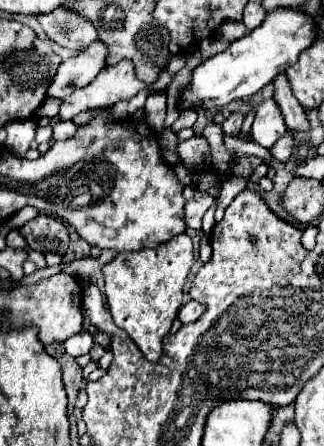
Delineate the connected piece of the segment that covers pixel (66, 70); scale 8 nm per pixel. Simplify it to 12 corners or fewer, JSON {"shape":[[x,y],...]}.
{"shape":[[104,43],[58,67],[46,95],[64,99],[100,73]]}

